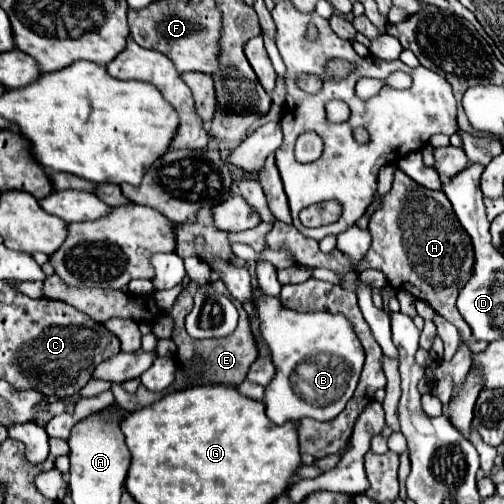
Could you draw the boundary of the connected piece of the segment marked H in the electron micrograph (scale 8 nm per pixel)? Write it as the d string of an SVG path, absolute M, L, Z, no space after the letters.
M396 170L392 188L382 196L382 204L372 214L368 228L372 234L372 246L364 254L358 270L376 268L384 272L392 288L406 290L414 298L428 302L440 316L458 328L464 342L470 342L472 332L458 314L456 298L472 274L474 252L470 236L458 226L446 194L442 194L442 190L422 188L402 170Z

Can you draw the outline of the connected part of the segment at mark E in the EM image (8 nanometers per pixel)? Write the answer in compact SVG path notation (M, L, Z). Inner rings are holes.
M194 284L182 292L174 304L174 308L170 310L170 316L174 318L174 344L178 346L176 350L176 360L180 364L190 364L192 358L200 358L202 364L198 364L198 372L200 372L200 378L204 382L222 382L222 384L230 384L230 386L238 386L246 380L246 374L248 374L248 368L250 364L258 358L258 348L256 348L256 340L252 336L252 330L250 330L250 322L248 322L248 316L244 312L244 308L240 306L238 312L240 312L240 322L238 322L238 328L236 332L232 332L230 336L226 338L212 338L212 340L194 340L186 334L186 328L184 328L184 318L188 316L188 312L192 310L192 296L194 296Z

